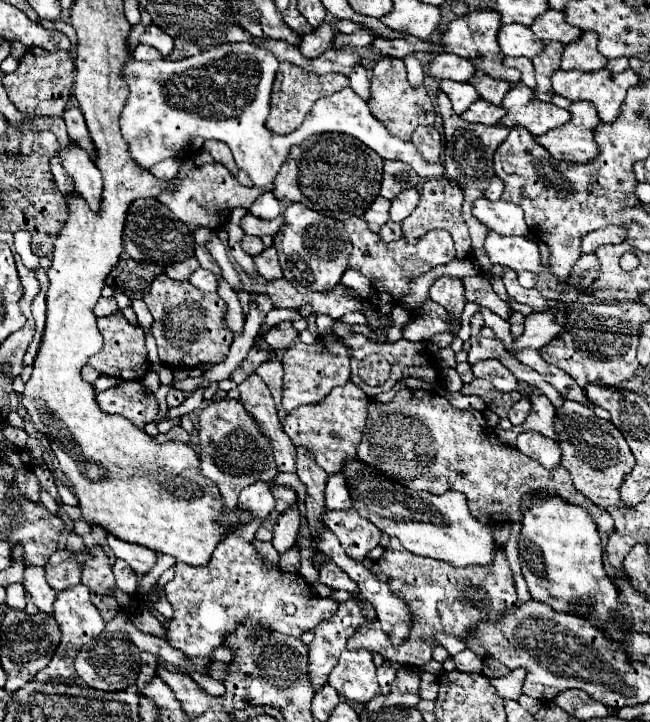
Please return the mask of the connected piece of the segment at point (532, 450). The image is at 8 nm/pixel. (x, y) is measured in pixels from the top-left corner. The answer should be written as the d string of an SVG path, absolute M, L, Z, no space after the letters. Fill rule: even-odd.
M524 432L518 436L518 446L516 446L522 454L534 458L536 462L540 462L546 470L554 470L560 466L560 458L562 458L562 450L560 446L550 440L540 436L538 432Z

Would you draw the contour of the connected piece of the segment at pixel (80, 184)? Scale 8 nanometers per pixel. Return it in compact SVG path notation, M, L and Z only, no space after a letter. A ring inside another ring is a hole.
M70 142L70 146L60 152L60 160L64 170L72 176L76 192L84 196L84 200L88 200L92 210L96 210L102 194L102 176L100 170L92 164L90 154Z

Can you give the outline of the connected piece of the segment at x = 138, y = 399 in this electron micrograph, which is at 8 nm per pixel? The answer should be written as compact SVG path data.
M136 380L120 382L114 388L108 388L96 396L98 406L106 414L118 414L134 422L138 428L156 420L158 400L154 394L146 392L144 386Z

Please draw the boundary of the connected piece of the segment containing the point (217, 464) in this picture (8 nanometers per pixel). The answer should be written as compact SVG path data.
M222 398L210 402L200 418L198 418L198 438L200 438L200 468L206 478L210 478L226 504L226 508L234 508L238 502L238 494L248 484L256 480L272 482L278 474L276 462L272 460L272 448L268 448L268 440L260 436L260 428L256 428L256 420L244 412L240 400Z

